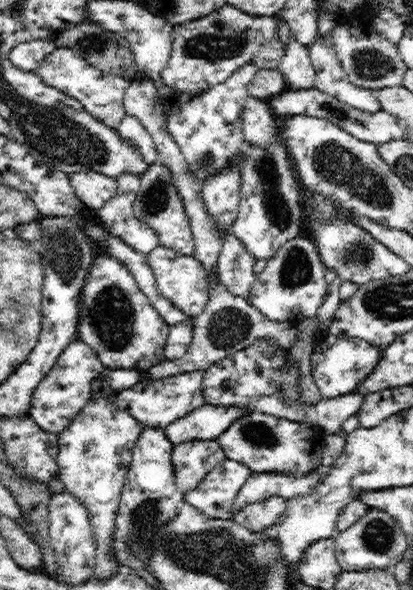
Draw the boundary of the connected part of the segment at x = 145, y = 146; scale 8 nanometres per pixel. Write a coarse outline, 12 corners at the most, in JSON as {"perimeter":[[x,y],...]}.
{"perimeter":[[126,114],[116,129],[148,164],[158,162],[154,140],[138,118]]}

